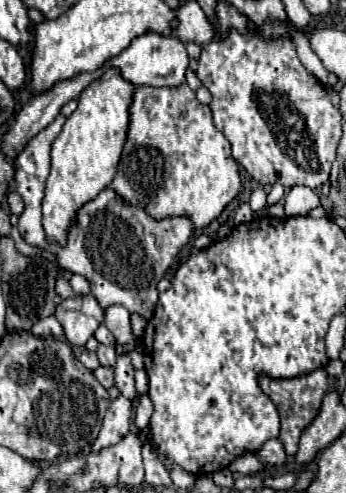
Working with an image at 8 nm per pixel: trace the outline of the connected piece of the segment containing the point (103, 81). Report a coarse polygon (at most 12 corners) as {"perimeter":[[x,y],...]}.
{"perimeter":[[110,67],[52,143],[50,241],[116,175],[134,85]]}

